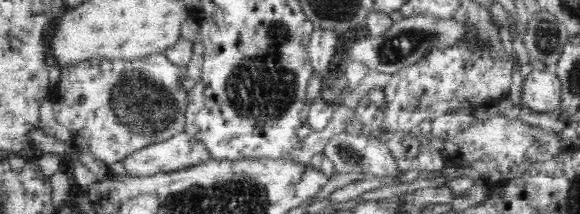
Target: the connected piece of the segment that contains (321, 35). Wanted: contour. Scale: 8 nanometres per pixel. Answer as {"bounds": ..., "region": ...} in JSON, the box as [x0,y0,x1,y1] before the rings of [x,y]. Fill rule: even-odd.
{"bounds":[305,27,339,72],"region":[[[315,27],[305,43],[308,63],[314,72],[324,72],[336,54],[339,34],[335,30]]]}

